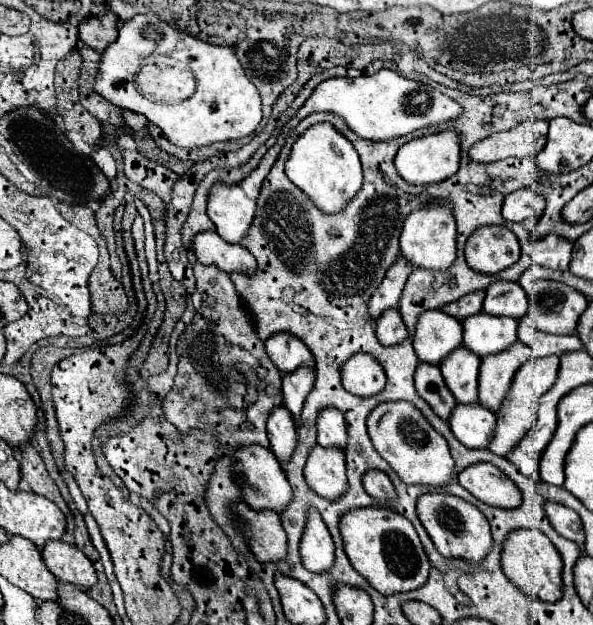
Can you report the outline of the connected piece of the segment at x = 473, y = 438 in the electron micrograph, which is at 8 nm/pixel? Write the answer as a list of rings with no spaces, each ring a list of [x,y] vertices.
[[[480,403],[456,405],[448,425],[454,437],[468,449],[488,449],[488,443],[496,429],[496,415]]]

